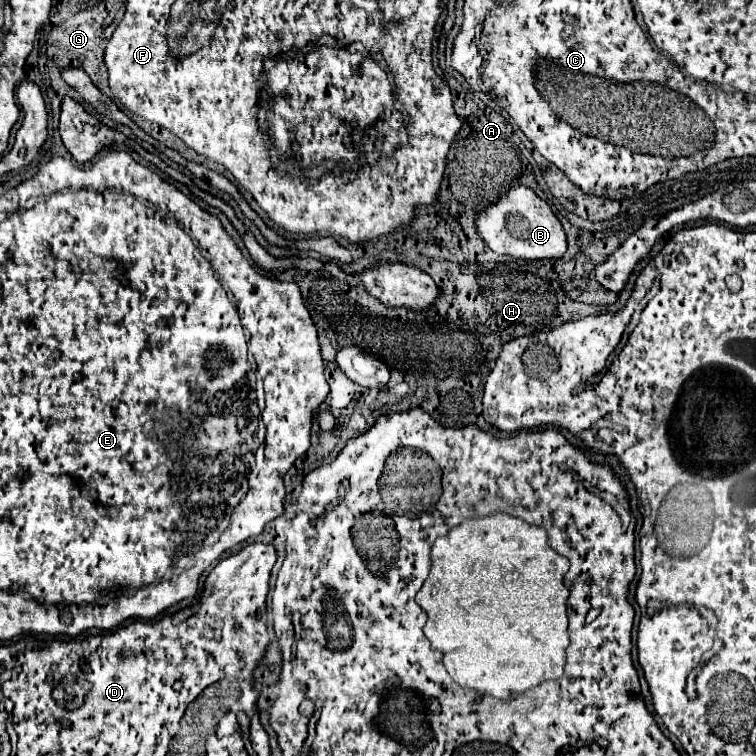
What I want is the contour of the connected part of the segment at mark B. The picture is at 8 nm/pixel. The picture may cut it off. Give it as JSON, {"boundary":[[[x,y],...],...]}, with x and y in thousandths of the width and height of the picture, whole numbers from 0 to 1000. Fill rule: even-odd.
{"boundary":[[[697,245],[676,247],[663,263],[655,263],[655,269],[647,269],[642,276],[636,276],[628,290],[628,306],[655,335],[689,343],[737,343],[750,332],[750,316],[742,292],[729,279],[724,266],[710,261]]]}

